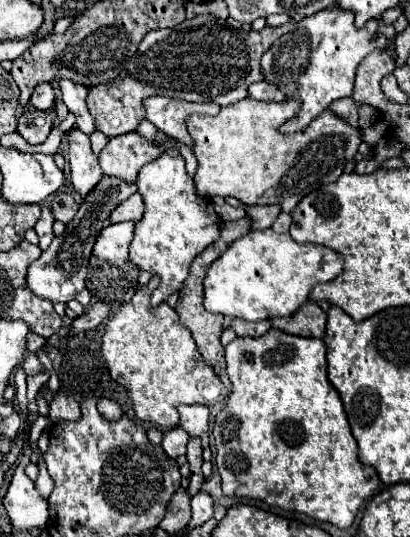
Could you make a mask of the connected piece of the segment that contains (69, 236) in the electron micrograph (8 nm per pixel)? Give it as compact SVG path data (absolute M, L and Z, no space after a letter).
M102 176L100 184L96 184L96 188L92 192L88 192L88 196L84 196L74 220L66 226L66 232L62 236L56 236L52 240L50 248L44 250L42 256L30 264L28 276L26 276L30 290L36 296L52 300L52 302L74 300L74 296L84 288L86 264L92 256L94 242L96 242L100 230L104 228L104 222L108 220L110 212L134 192L136 192L136 184L122 184L122 180Z

